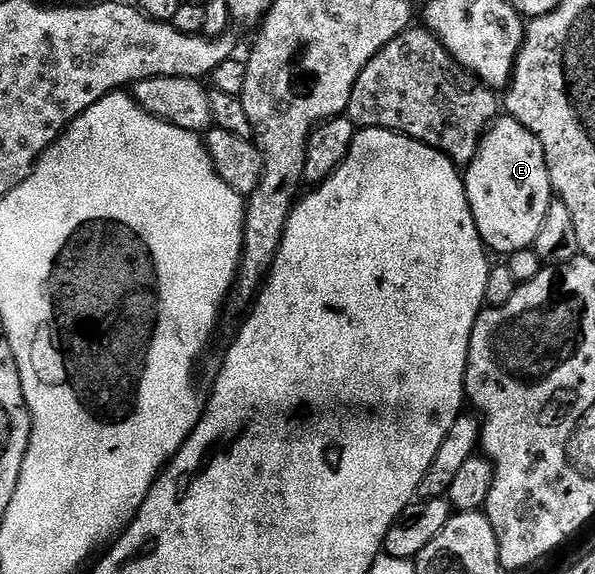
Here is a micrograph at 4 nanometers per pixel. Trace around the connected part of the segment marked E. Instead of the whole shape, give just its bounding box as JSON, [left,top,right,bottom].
[463,115,554,255]

